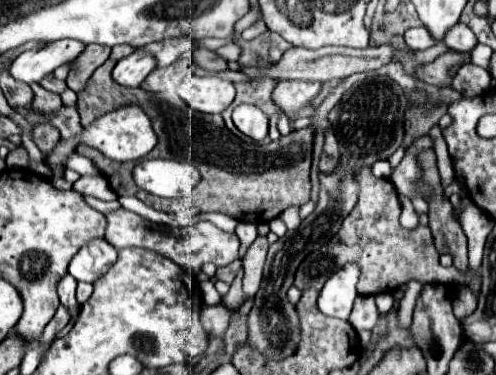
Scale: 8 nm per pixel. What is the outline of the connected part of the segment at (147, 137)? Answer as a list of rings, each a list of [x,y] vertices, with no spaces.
[[[130,105],[130,107],[120,107],[116,111],[110,111],[110,113],[104,113],[102,117],[98,117],[98,121],[90,123],[88,127],[82,127],[82,131],[70,139],[60,139],[56,143],[56,147],[52,149],[52,153],[48,155],[48,167],[50,167],[50,173],[52,177],[62,177],[64,175],[64,159],[74,153],[80,145],[86,145],[86,147],[92,147],[96,151],[100,151],[104,157],[112,159],[112,161],[134,161],[134,159],[140,159],[144,155],[148,155],[154,145],[156,145],[156,133],[152,131],[152,125],[150,125],[150,119],[146,115],[146,111],[140,107],[140,105]]]

